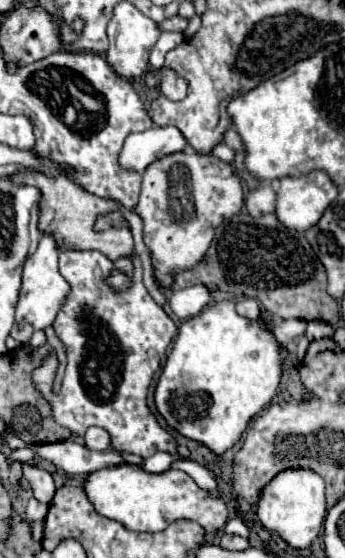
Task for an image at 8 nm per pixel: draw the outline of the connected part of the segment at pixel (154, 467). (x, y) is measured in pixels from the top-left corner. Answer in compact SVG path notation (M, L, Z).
M158 451L158 453L154 453L152 457L144 459L142 467L144 467L148 473L162 473L162 471L170 469L170 463L172 463L172 459L174 459L174 457L172 457L170 453Z

